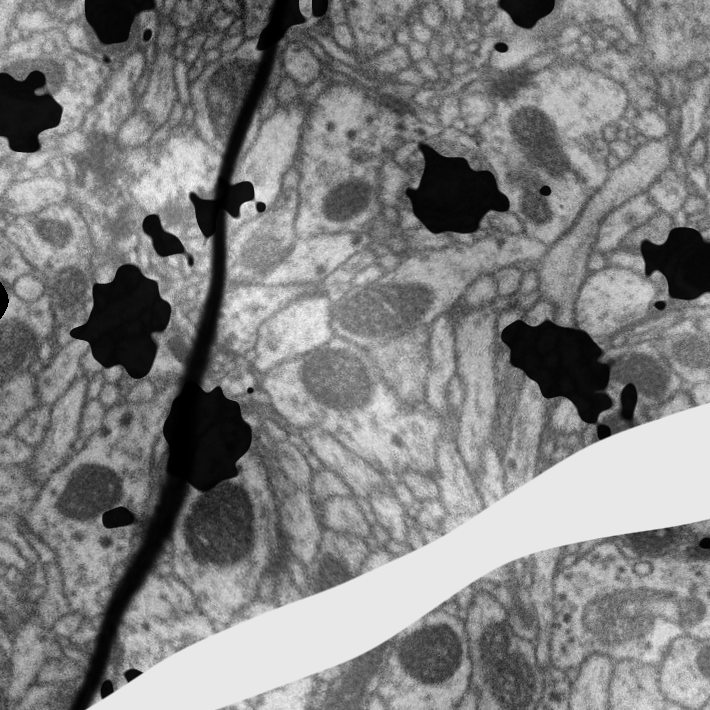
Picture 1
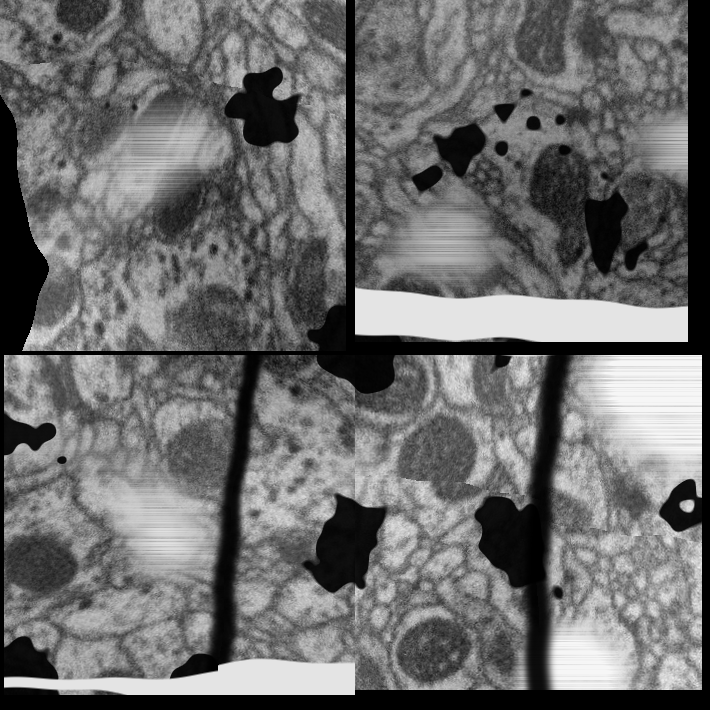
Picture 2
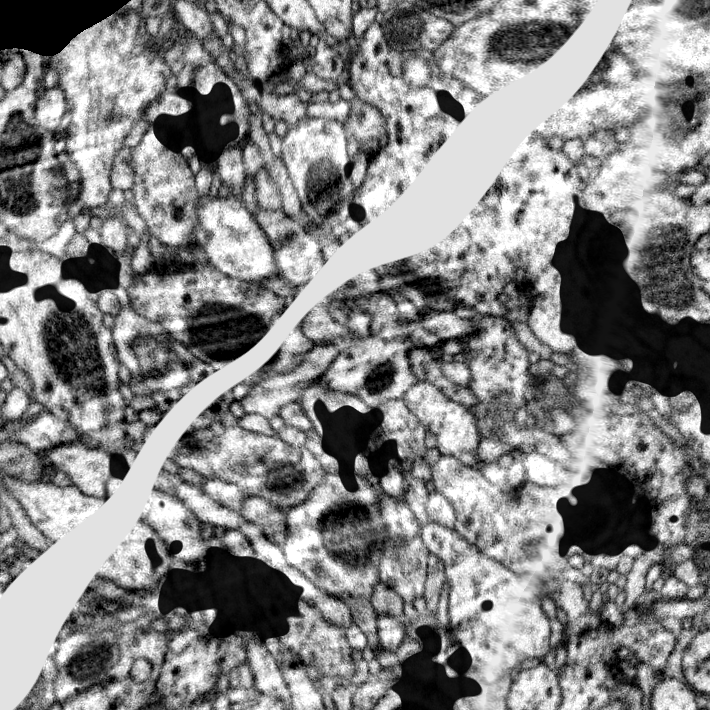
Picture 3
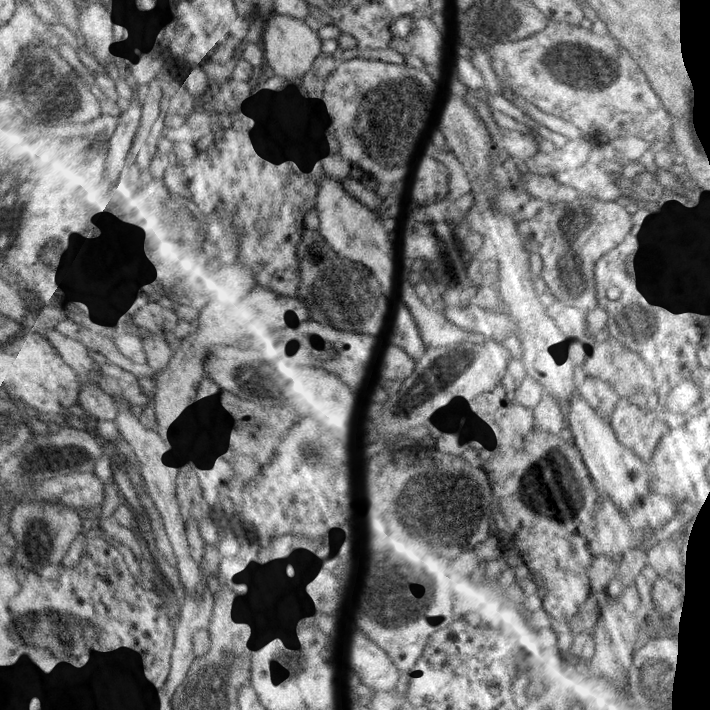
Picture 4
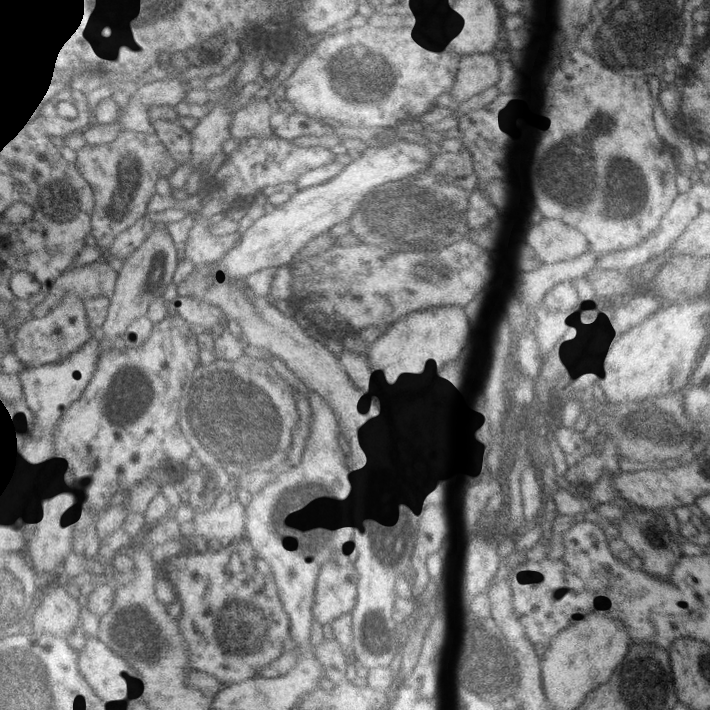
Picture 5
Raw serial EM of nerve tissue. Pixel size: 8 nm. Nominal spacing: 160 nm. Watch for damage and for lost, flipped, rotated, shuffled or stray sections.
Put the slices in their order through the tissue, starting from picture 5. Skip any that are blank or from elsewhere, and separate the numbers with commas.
5, 4, 1, 2, 3

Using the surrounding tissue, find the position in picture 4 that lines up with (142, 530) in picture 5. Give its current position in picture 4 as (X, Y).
(528, 609)

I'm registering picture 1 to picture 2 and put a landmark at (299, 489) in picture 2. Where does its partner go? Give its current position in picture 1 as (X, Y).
(132, 170)

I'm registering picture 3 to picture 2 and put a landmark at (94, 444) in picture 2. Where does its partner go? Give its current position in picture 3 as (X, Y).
(230, 198)

